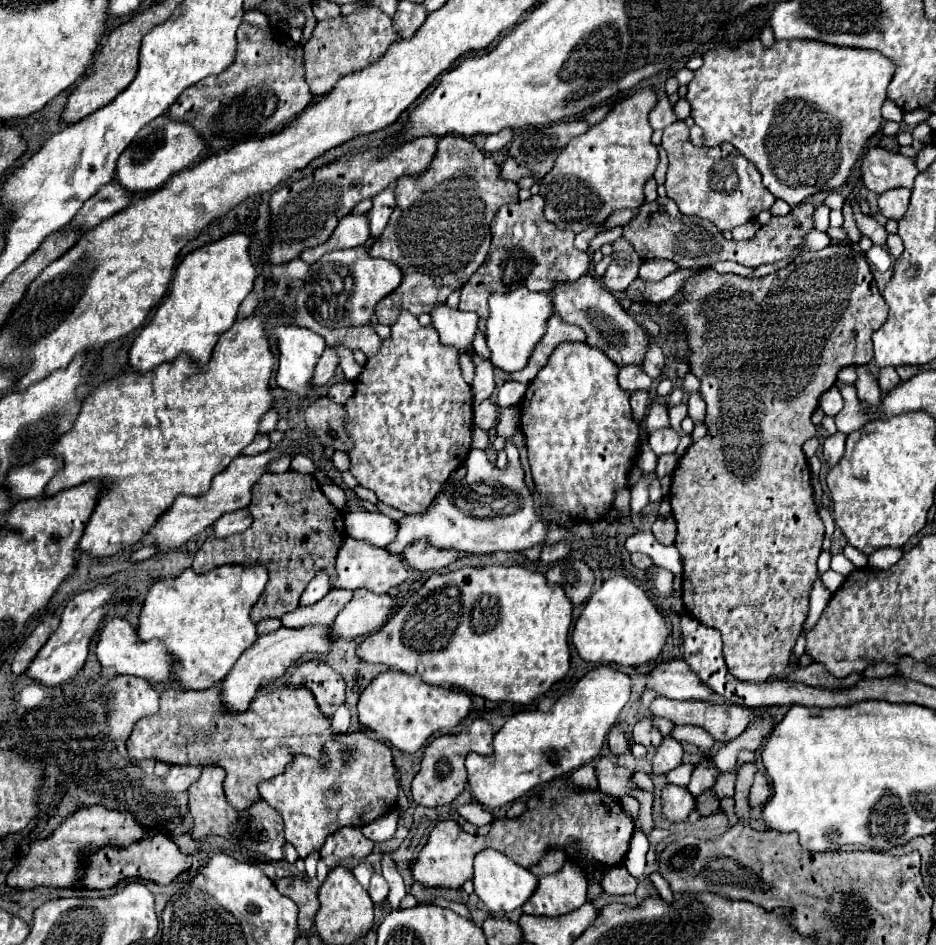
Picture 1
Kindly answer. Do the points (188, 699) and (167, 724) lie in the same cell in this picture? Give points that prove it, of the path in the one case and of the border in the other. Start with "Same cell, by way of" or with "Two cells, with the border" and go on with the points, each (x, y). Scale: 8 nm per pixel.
Same cell, by way of (173, 709)

